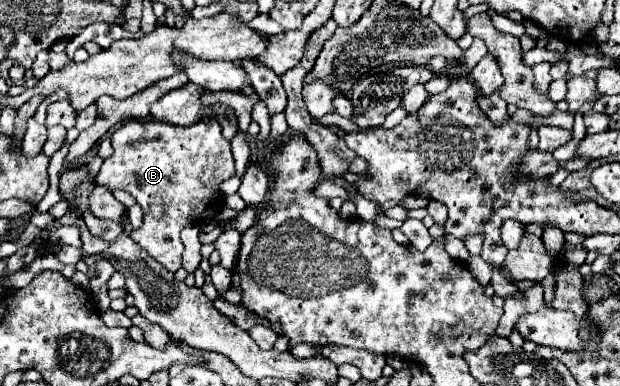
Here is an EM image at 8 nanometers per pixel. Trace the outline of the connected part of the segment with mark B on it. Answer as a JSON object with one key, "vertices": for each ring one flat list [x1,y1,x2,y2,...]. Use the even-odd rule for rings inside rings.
{"vertices":[[216,120,196,122,192,126,174,126,166,122,128,122,112,134,112,148,114,154,102,164,96,182,110,190,126,190,136,198,144,212,144,224,142,228,132,232,132,240,138,242,166,270,176,272,180,268,180,258,184,250,180,242,182,228,186,224,212,220,220,212,224,202,224,194,218,188,220,182,236,174,230,142,222,136,222,126]]}

